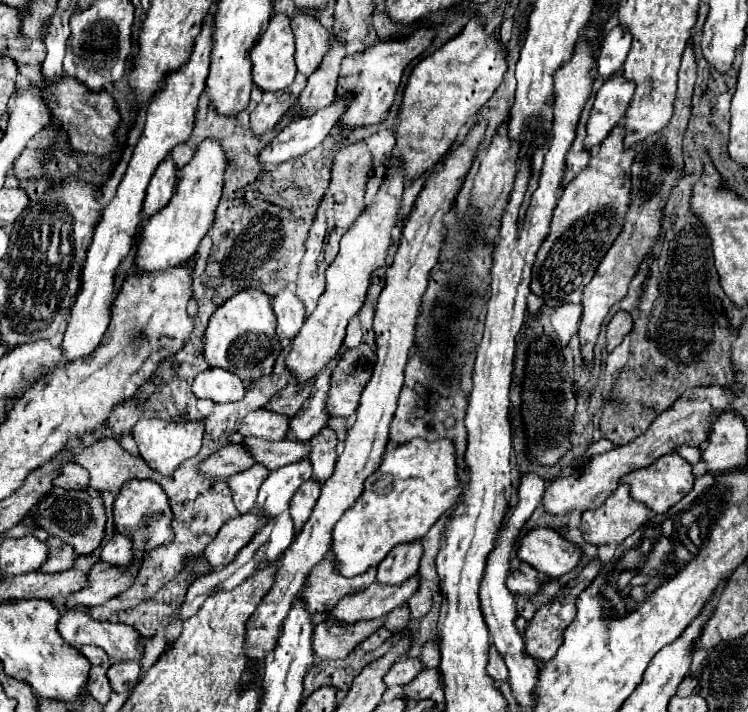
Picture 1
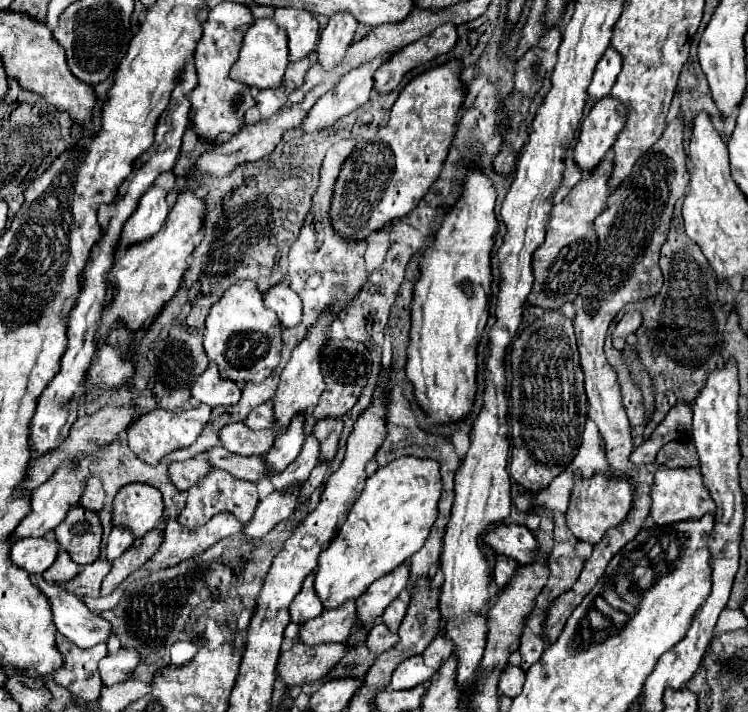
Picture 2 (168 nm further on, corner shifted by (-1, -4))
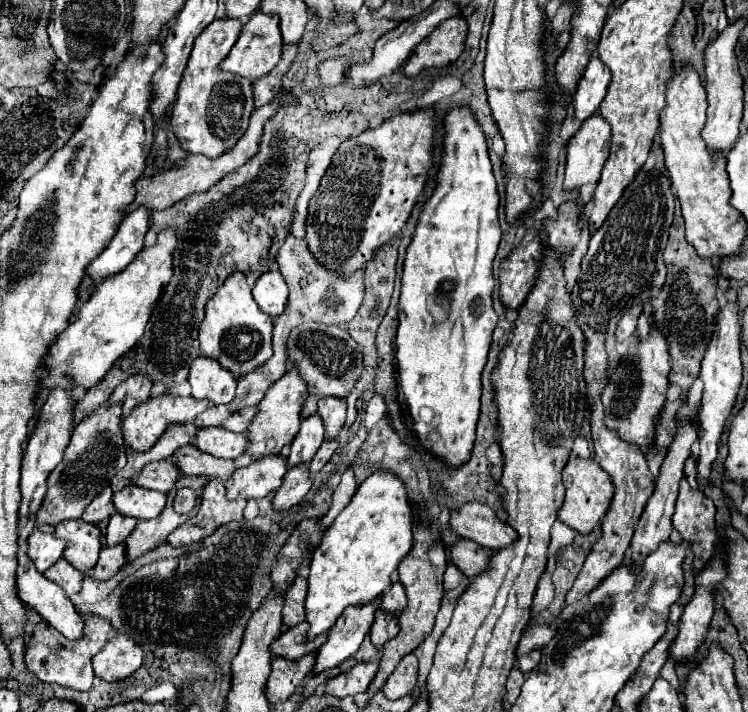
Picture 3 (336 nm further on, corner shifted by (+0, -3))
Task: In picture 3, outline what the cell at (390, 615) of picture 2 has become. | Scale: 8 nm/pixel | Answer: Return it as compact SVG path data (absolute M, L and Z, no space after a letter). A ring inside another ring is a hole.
M394 579L392 583L394 585L382 595L382 607L380 609L384 609L386 613L392 613L392 615L398 617L406 607L406 595L404 595L404 587L398 579Z

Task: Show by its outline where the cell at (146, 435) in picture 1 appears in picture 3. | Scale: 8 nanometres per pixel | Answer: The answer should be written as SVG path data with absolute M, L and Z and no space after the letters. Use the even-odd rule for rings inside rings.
M164 393L158 397L150 397L146 403L138 405L124 421L122 421L122 437L134 451L148 451L156 445L156 441L164 435L164 431L170 425L184 425L192 421L196 415L204 413L208 409L208 399L196 401L194 397L180 397L172 393Z

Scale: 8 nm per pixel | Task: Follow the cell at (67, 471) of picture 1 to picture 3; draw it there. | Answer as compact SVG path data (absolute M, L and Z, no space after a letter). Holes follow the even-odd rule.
M106 487L100 495L96 495L90 501L90 505L82 513L82 519L88 521L88 523L100 523L102 519L108 519L112 513L114 513L114 507L112 507L112 489Z

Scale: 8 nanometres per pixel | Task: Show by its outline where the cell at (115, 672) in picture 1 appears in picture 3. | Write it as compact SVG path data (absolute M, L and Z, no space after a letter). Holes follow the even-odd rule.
M126 635L112 637L106 647L92 657L92 667L96 677L118 683L130 677L142 665L142 649Z

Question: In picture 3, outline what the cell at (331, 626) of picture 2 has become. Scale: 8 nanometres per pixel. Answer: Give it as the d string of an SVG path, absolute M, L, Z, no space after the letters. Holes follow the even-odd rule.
M304 621L304 623L296 625L296 627L284 631L284 633L270 645L272 653L274 653L274 655L280 655L280 657L288 657L288 659L300 659L300 657L304 657L304 655L316 651L316 649L326 641L328 633L316 637L314 641L308 641L308 637L306 637L308 627L310 627L308 621Z

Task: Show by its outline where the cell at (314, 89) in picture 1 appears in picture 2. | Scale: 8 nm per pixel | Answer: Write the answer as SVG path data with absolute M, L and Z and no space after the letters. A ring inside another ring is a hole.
M337 12L329 18L327 28L321 32L317 62L331 70L339 64L339 60L345 56L347 46L353 42L353 34L357 28L355 16L349 16L349 12Z

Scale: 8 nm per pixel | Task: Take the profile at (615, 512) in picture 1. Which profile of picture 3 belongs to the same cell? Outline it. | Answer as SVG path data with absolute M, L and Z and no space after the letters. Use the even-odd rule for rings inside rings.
M570 457L568 465L562 471L562 477L564 477L564 487L566 487L566 497L564 497L562 509L558 511L558 519L566 523L568 527L572 527L574 531L582 535L590 535L594 527L600 525L614 497L612 477L594 459L580 459L580 457Z

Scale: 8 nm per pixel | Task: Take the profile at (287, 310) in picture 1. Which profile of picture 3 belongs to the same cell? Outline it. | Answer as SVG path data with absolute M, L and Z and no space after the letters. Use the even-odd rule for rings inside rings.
M272 269L266 271L254 285L252 289L254 301L258 303L258 307L268 313L270 317L278 317L286 311L288 305L288 287L284 283L284 277Z

